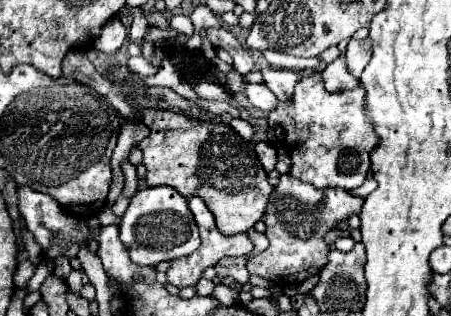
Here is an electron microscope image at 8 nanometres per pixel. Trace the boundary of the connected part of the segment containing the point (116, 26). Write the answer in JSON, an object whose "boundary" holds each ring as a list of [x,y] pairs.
{"boundary":[[[112,17],[104,27],[100,37],[94,41],[94,49],[100,53],[116,53],[128,39],[128,29],[118,17]]]}

